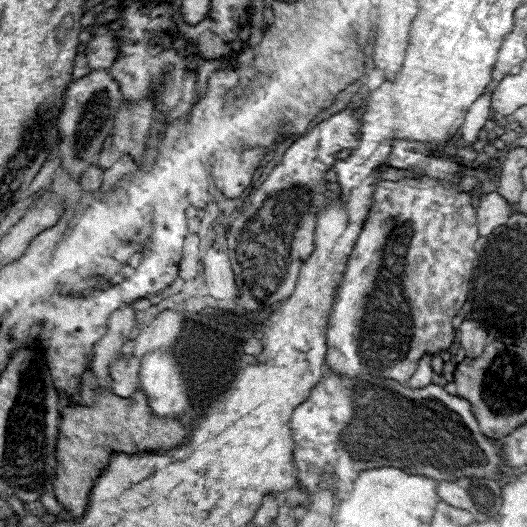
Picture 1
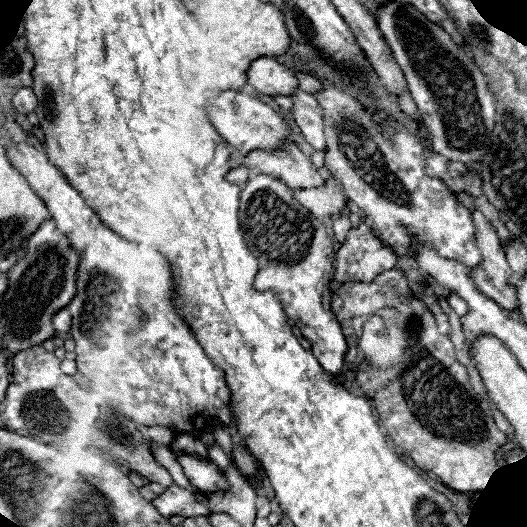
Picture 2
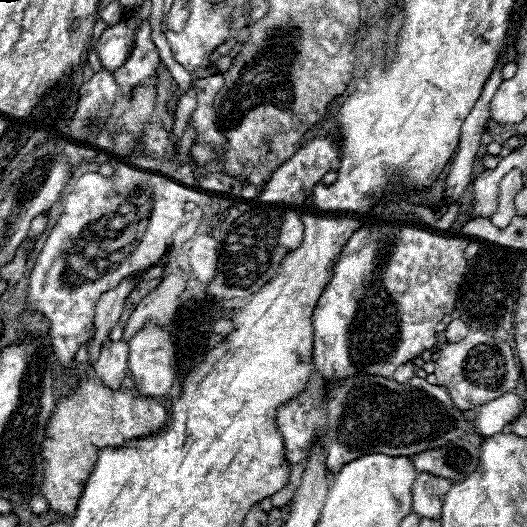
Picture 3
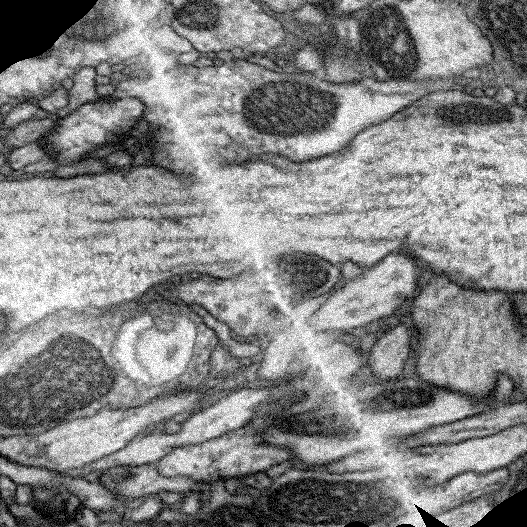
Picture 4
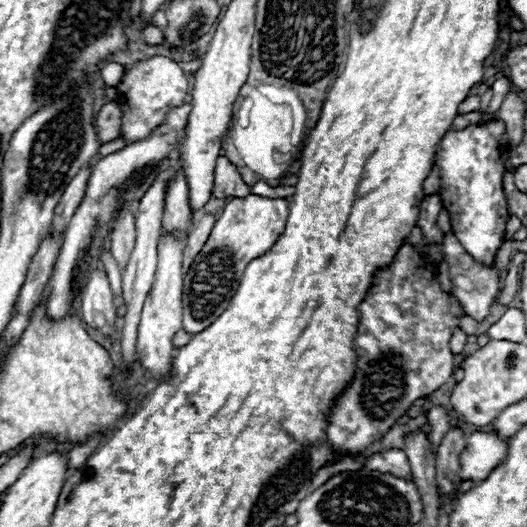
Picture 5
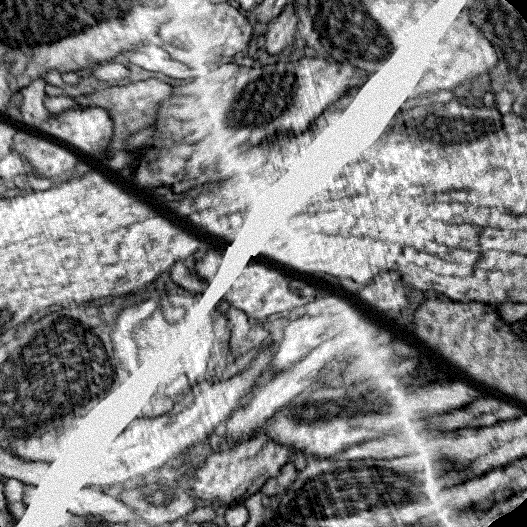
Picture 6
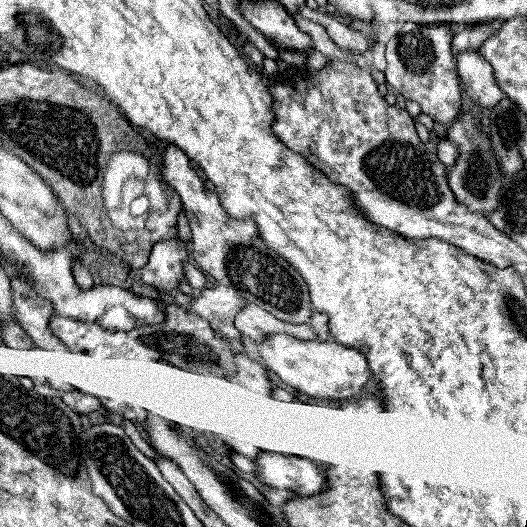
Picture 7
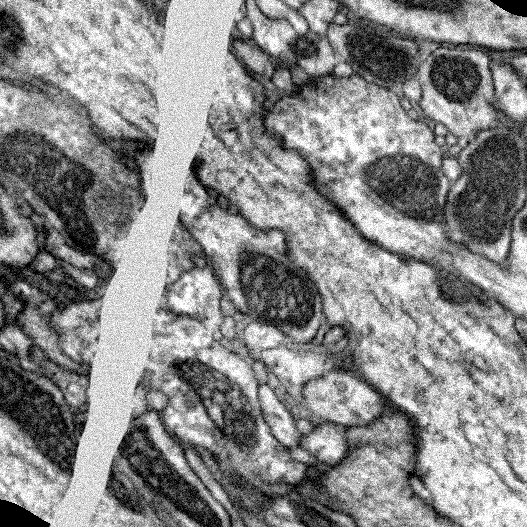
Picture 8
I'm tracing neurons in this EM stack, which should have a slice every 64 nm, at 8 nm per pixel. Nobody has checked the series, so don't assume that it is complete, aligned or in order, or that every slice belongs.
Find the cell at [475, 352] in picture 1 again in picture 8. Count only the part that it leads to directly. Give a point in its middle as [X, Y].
[413, 92]

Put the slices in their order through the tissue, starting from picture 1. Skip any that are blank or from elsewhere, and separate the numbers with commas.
1, 3, 8, 2, 7, 4, 6, 5

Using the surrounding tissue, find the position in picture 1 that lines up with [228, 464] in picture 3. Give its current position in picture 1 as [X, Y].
[237, 474]

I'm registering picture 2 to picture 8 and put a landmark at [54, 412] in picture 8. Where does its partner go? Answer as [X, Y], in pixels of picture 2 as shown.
[499, 164]

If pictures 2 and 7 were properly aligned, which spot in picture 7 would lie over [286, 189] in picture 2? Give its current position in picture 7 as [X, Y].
[266, 308]

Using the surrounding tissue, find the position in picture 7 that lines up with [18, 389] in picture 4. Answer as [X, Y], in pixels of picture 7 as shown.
[24, 108]

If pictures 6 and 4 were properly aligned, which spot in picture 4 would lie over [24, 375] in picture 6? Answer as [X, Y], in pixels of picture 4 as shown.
[28, 382]

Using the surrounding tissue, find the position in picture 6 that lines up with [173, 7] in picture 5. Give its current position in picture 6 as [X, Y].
[150, 523]

